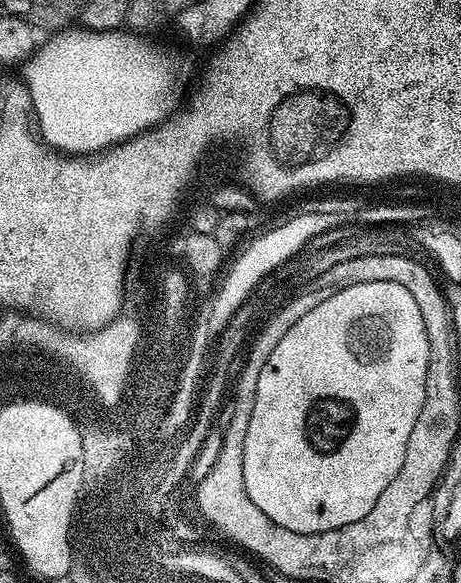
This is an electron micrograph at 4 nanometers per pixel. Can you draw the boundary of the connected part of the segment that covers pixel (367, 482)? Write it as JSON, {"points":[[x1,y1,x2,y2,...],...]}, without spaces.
{"points":[[400,282,356,283,323,296,322,302,312,307,308,315,302,316,297,323,292,323,292,327,288,327,288,335,284,335,284,339,276,343,272,355,268,355,268,363,264,363,264,371,260,371,259,382,254,385,256,403,243,443,244,487,252,503,260,507,260,511,264,511,264,515,270,516,275,523,280,523,280,527,301,533,332,531,363,519,371,511,376,499,380,499,384,487,388,487,388,483,396,479,400,463,404,463,404,451,408,451,408,435,412,435,412,427,416,427,416,415,420,415,420,407,424,407,424,379,427,375,428,335,424,331,424,321,416,299]]}

